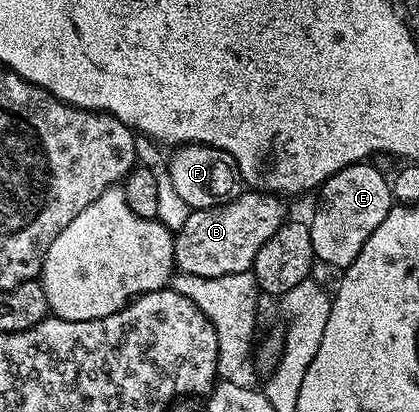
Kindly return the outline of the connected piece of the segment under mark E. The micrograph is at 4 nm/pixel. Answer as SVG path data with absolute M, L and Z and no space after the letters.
M371 162L350 164L330 176L318 189L317 195L319 205L309 219L316 261L320 265L346 270L357 254L361 254L365 242L369 242L369 234L385 222L393 209L390 179L386 175L383 177Z

